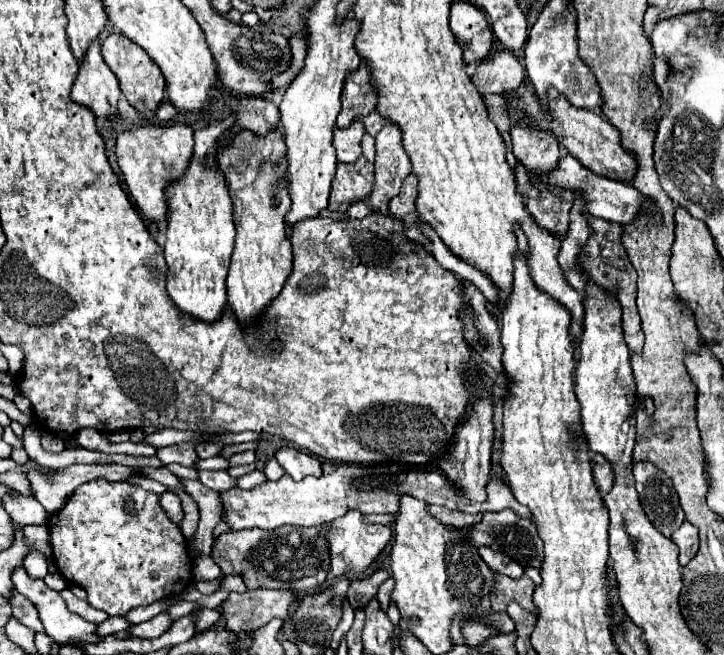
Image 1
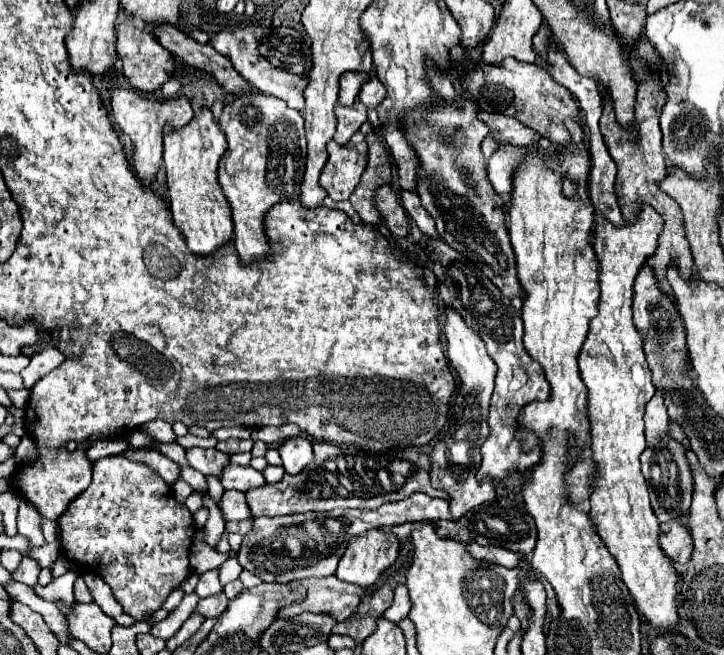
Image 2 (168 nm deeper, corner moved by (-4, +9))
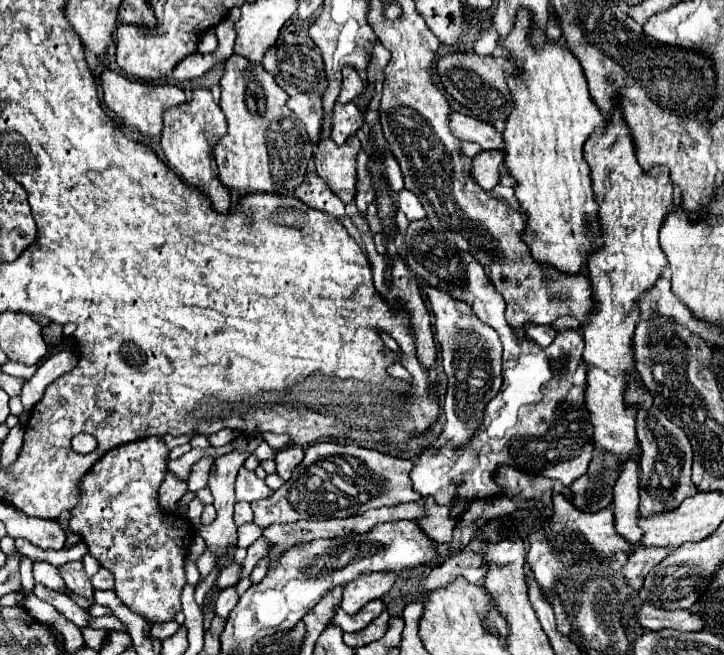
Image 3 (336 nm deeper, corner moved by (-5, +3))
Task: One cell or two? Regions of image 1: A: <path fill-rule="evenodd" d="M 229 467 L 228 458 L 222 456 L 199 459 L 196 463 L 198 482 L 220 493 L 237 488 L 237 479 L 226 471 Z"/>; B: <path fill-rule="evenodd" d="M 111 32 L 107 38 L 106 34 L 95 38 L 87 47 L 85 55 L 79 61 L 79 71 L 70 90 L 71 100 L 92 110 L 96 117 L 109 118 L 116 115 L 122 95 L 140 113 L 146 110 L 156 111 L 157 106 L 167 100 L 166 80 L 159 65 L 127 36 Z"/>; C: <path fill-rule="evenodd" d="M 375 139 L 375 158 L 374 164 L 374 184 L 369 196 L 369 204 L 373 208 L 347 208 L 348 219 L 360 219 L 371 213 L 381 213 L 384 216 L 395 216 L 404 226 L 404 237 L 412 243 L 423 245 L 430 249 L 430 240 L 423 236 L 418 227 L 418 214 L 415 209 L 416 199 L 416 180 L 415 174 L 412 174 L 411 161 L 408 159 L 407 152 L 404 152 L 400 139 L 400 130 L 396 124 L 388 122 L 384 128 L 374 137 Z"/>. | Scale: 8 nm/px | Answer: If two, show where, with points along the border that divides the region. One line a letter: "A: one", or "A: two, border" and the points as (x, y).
A: two, border (198, 471), (200, 469), (222, 469), (225, 471)
B: two, border (103, 36), (100, 54), (115, 76), (122, 94)
C: two, border (411, 173), (402, 180), (400, 190), (388, 202), (387, 210), (389, 214)

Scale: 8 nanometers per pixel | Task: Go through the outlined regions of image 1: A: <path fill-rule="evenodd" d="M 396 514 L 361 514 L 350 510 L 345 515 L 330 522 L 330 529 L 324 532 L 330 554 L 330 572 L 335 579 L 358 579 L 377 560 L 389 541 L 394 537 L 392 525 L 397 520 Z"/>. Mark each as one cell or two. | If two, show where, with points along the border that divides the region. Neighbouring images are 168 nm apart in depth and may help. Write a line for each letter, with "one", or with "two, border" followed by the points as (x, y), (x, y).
A: two, border (364, 515), (363, 520), (366, 523), (379, 523), (391, 527)

